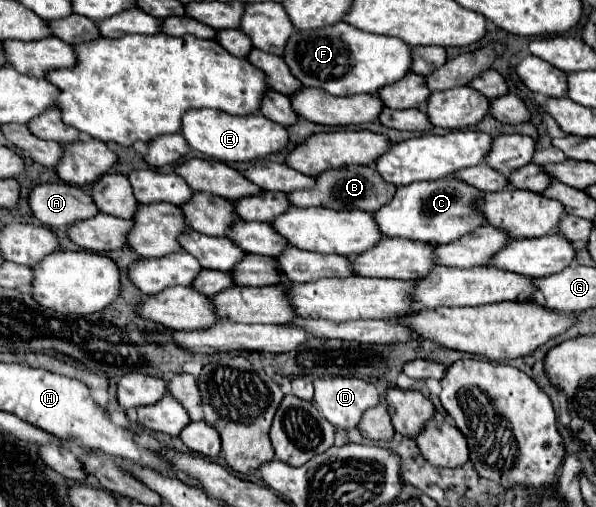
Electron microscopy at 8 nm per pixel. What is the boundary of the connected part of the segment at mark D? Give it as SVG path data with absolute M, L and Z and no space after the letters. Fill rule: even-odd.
M357 377L317 379L313 385L313 403L329 423L341 429L357 427L363 411L379 403L377 389Z

